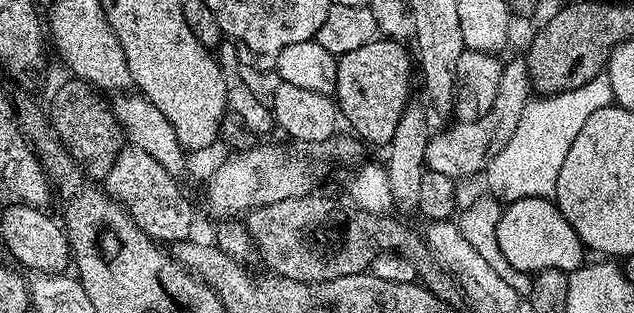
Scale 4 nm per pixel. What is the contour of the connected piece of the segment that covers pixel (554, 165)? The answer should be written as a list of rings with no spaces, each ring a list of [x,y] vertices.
[[[605,74],[585,82],[585,86],[528,100],[521,122],[517,122],[517,130],[513,130],[513,138],[501,146],[501,154],[493,157],[485,169],[490,195],[503,202],[538,196],[554,197],[557,174],[561,174],[565,154],[569,154],[569,146],[573,146],[581,126],[585,126],[585,121],[597,114],[597,110],[612,102],[610,82]]]

